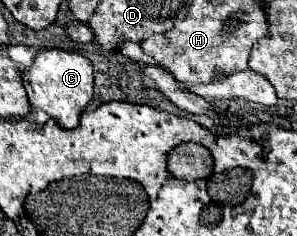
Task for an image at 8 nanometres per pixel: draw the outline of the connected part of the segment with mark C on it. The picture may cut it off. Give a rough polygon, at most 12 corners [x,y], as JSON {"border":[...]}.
{"border":[[38,51],[24,77],[30,107],[74,129],[92,101],[92,63]]}

